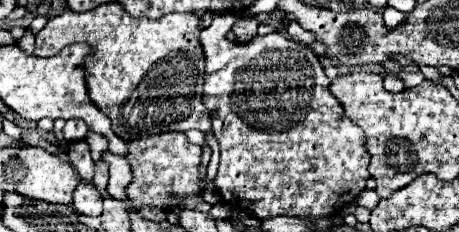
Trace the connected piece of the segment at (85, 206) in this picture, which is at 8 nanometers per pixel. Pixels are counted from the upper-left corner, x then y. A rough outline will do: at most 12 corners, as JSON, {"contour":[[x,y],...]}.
{"contour":[[78,184],[74,210],[102,214],[102,198],[94,184]]}

